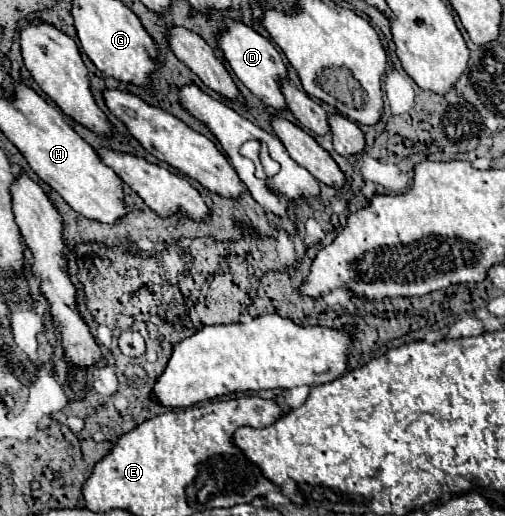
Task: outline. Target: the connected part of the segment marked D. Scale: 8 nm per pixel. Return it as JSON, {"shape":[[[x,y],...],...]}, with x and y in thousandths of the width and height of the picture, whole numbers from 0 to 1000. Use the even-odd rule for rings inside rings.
{"shape":[[[448,39],[448,62],[440,62],[436,78],[432,78],[436,93],[444,97],[444,109],[455,124],[455,132],[463,136],[463,143],[471,147],[471,155],[507,186],[515,190],[527,205],[539,205],[547,213],[566,213],[566,198],[562,186],[554,178],[554,163],[558,155],[570,151],[566,140],[566,124],[558,120],[550,97],[539,89],[539,81],[523,70],[515,70],[507,58],[463,43],[463,39]]]}

